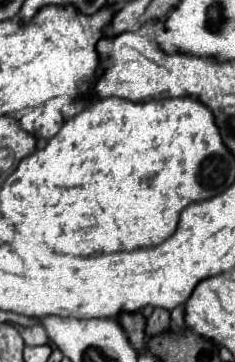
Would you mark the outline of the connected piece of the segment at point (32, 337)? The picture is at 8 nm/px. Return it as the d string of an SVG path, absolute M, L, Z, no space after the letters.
M43 325L25 327L23 329L23 339L25 339L27 345L45 345L45 343L49 343L49 335L43 329Z

